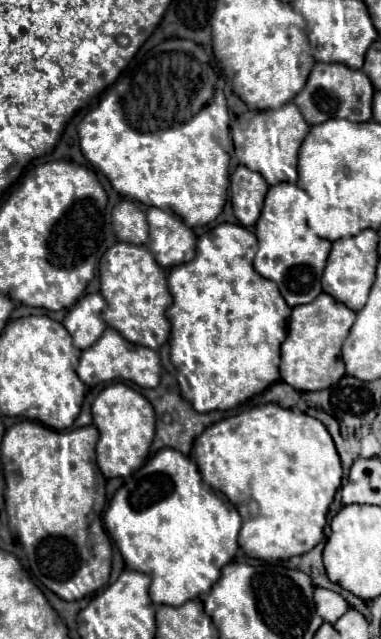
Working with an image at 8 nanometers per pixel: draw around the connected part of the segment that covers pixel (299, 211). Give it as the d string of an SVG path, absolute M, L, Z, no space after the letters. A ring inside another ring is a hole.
M297 181L283 182L269 188L261 218L255 224L259 250L253 266L263 278L269 278L279 286L285 302L291 308L299 304L309 304L321 294L321 276L331 248L329 240L315 236L309 228L307 216L311 212L311 206L311 196L299 188Z

